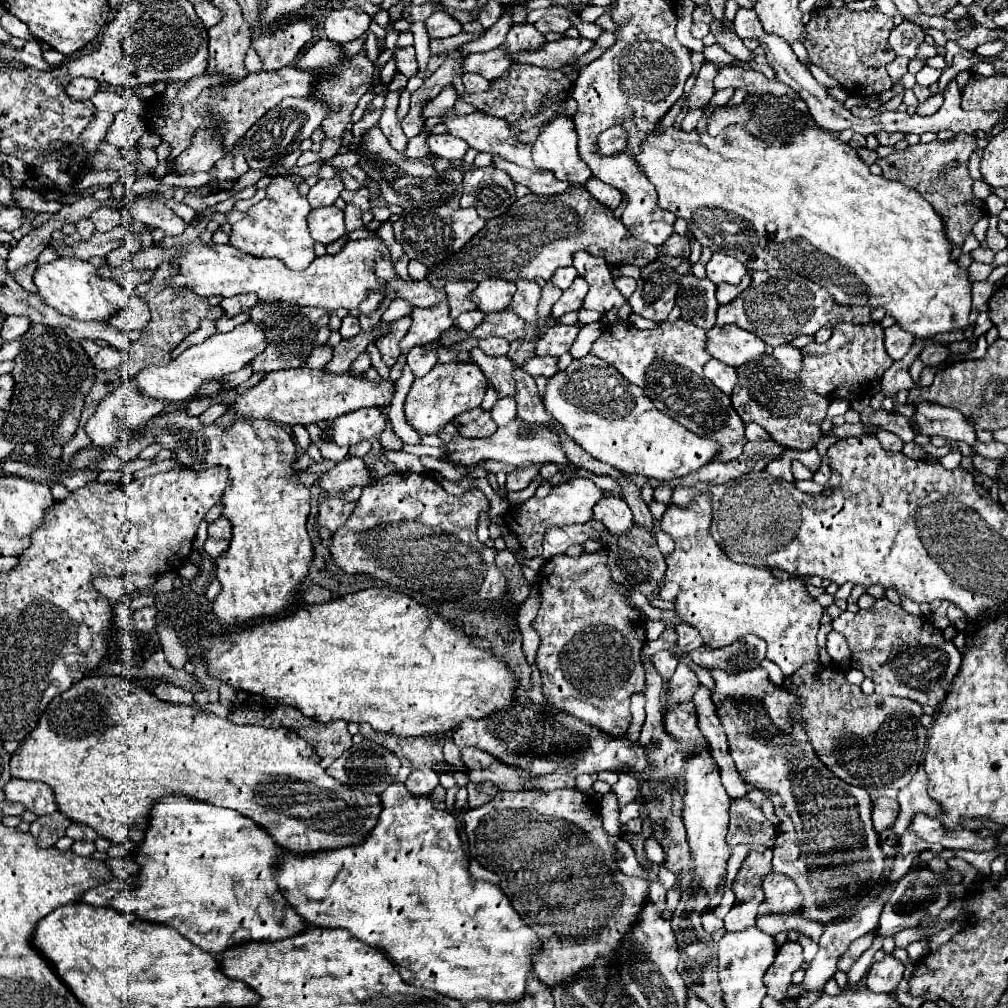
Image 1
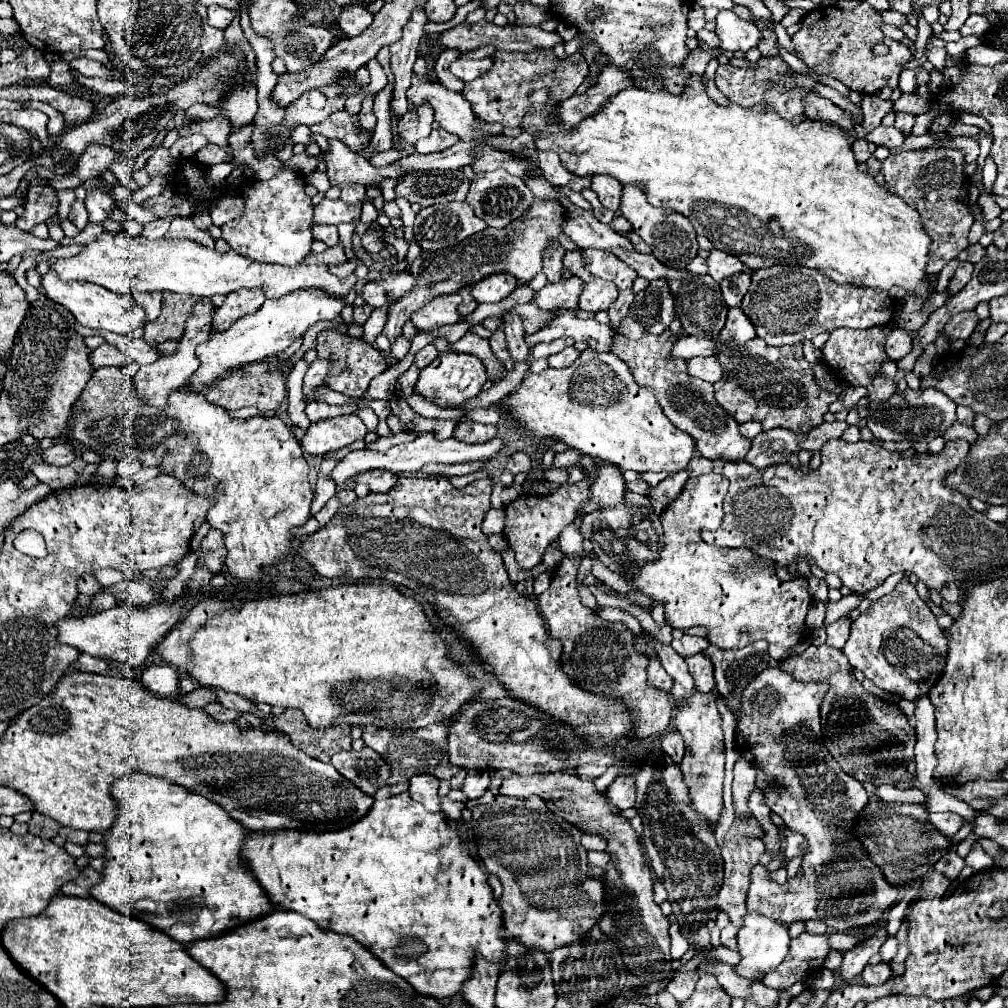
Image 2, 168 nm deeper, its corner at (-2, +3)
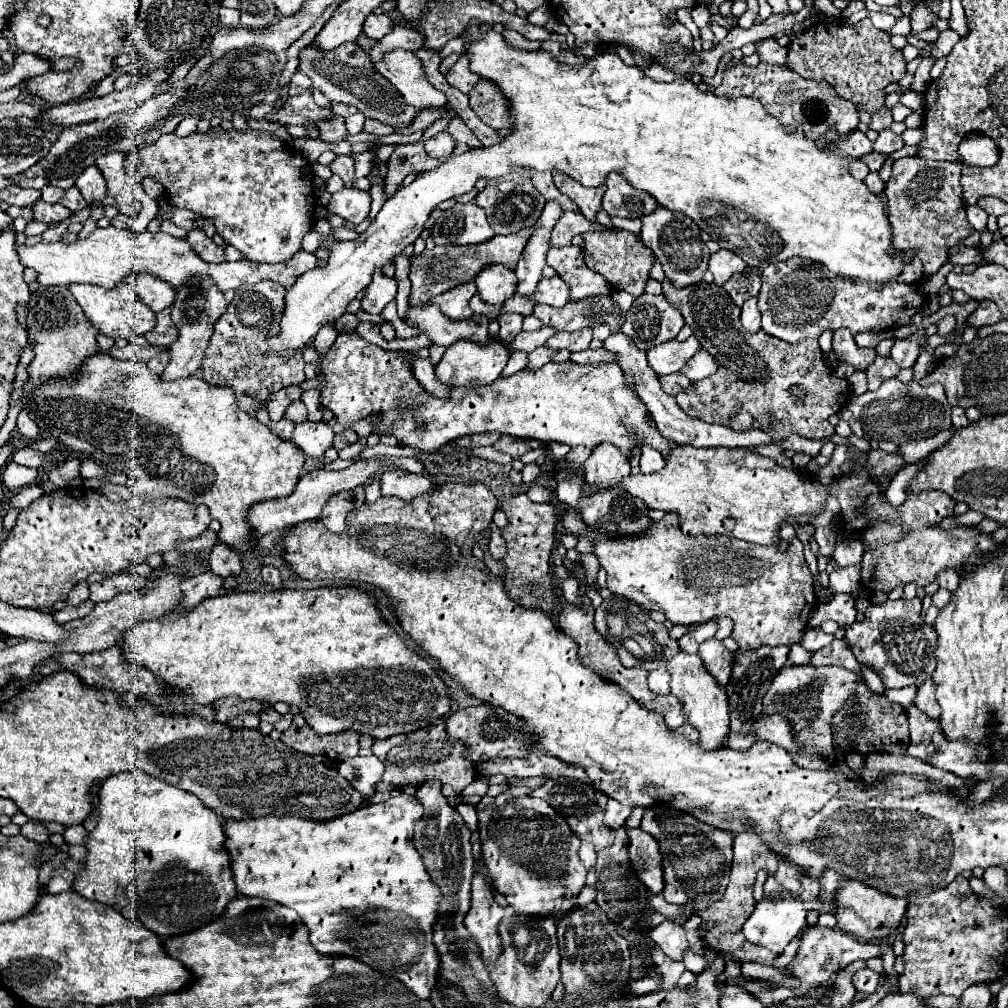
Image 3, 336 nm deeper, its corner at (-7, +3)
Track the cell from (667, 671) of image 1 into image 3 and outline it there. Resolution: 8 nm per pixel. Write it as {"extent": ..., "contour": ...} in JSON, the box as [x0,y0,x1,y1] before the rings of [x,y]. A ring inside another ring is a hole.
{"extent":[649,667,669,693],"contour":[[[665,667],[653,669],[649,673],[649,689],[653,693],[669,693],[669,671]]]}

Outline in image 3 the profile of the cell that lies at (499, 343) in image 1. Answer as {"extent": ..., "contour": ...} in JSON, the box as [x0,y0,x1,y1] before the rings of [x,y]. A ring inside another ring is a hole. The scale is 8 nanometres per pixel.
{"extent":[507,325,555,353],"contour":[[[543,325],[539,331],[533,331],[533,333],[525,333],[525,331],[521,331],[519,337],[515,337],[513,341],[507,343],[507,347],[509,347],[511,351],[523,351],[523,353],[529,353],[529,351],[541,347],[553,333],[555,333],[555,331],[553,331],[551,327],[545,327],[545,325]]]}

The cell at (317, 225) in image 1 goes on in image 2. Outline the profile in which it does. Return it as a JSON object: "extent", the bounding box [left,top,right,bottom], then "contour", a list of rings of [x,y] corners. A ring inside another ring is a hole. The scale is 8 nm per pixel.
{"extent":[314,199,362,225],"contour":[[[322,199],[314,207],[314,223],[320,225],[340,225],[340,223],[352,223],[360,219],[362,203],[348,205],[342,199]]]}

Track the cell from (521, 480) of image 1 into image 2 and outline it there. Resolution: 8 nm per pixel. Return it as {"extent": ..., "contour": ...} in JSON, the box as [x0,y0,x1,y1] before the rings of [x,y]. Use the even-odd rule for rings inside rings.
{"extent":[506,451,530,475],"contour":[[[518,451],[514,453],[510,459],[508,459],[508,465],[506,465],[514,475],[520,473],[520,471],[526,471],[530,473],[530,457],[524,453],[524,451]]]}

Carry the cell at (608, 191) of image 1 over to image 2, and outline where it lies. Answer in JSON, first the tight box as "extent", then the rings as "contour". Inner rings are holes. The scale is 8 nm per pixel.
{"extent":[590,175,622,211],"contour":[[[596,175],[592,177],[592,187],[590,187],[600,203],[612,211],[616,211],[620,207],[620,197],[622,197],[622,185],[620,181],[616,181],[614,177],[608,175]]]}

